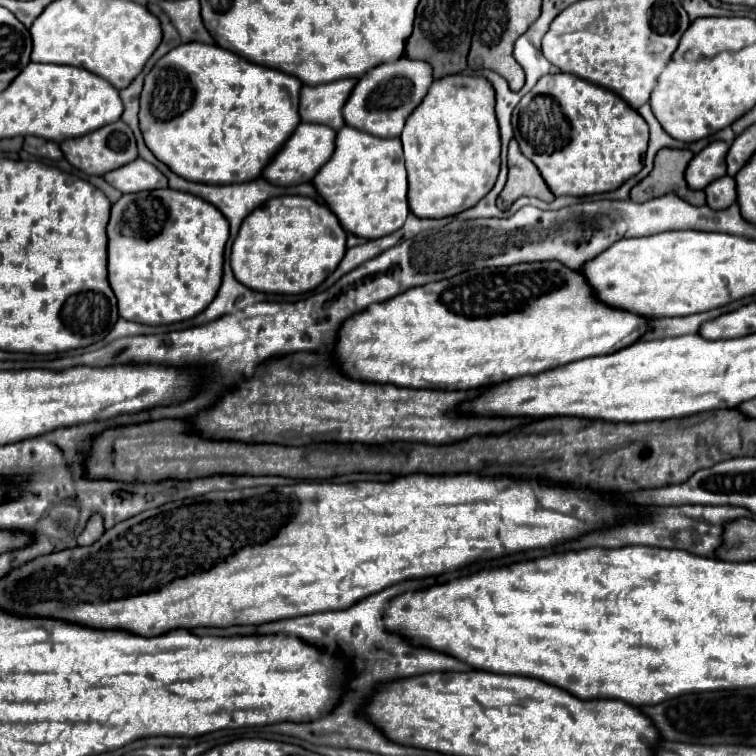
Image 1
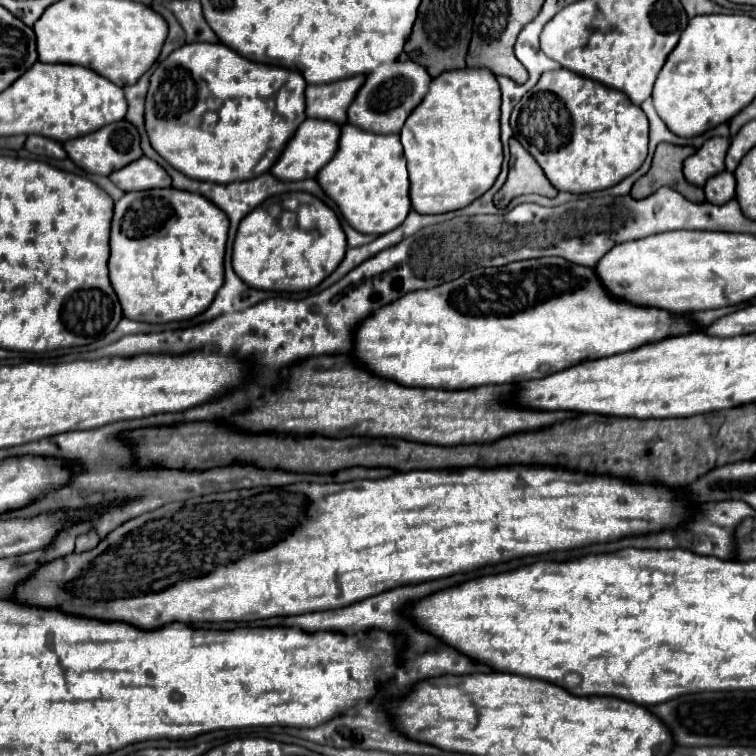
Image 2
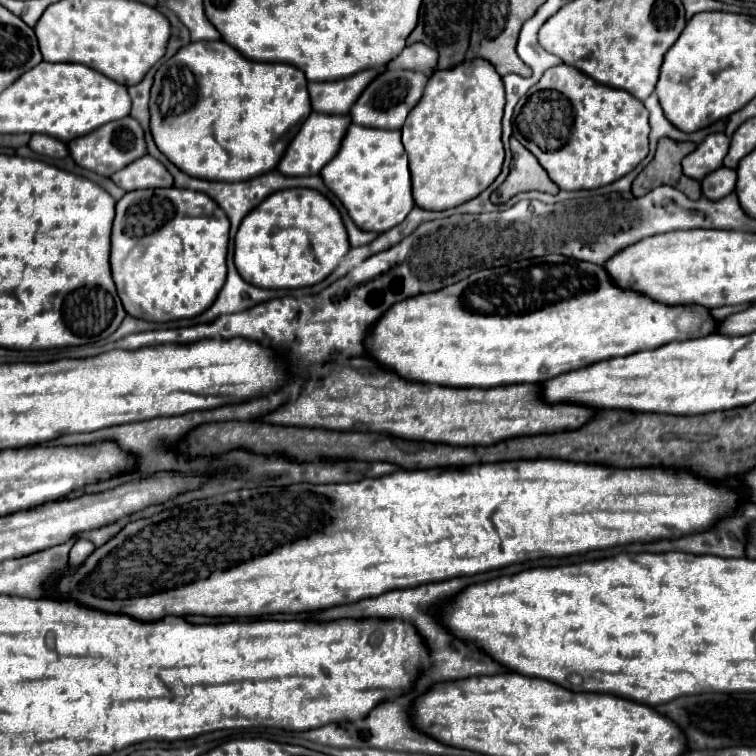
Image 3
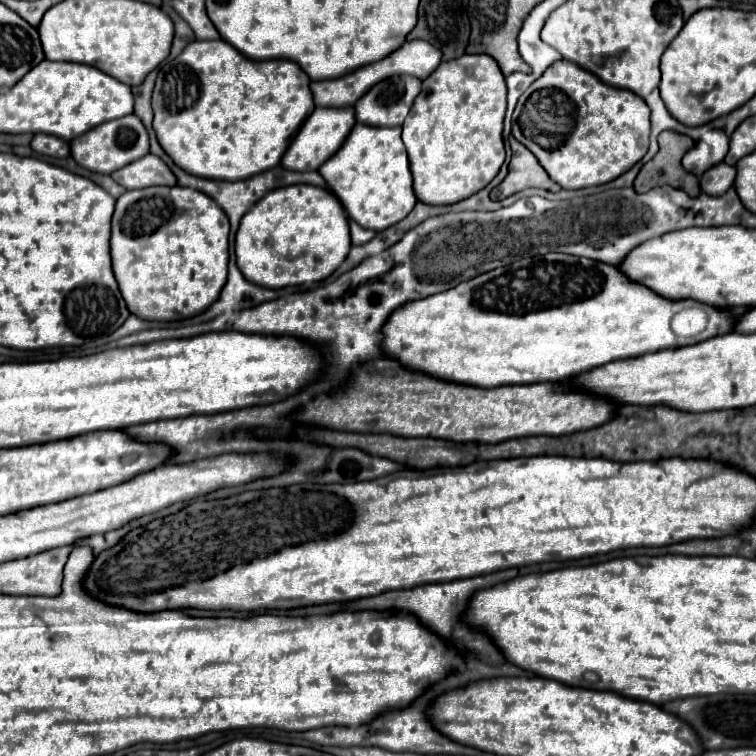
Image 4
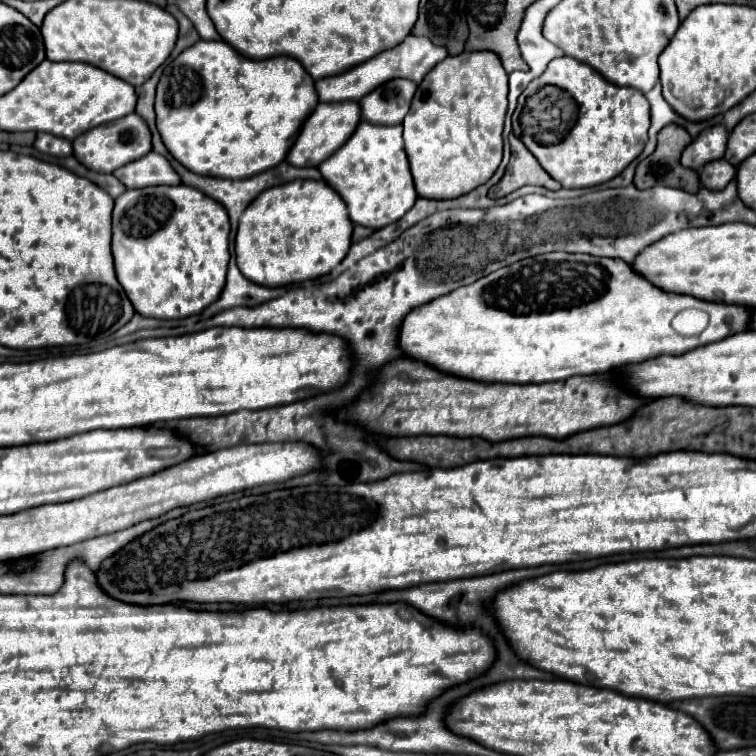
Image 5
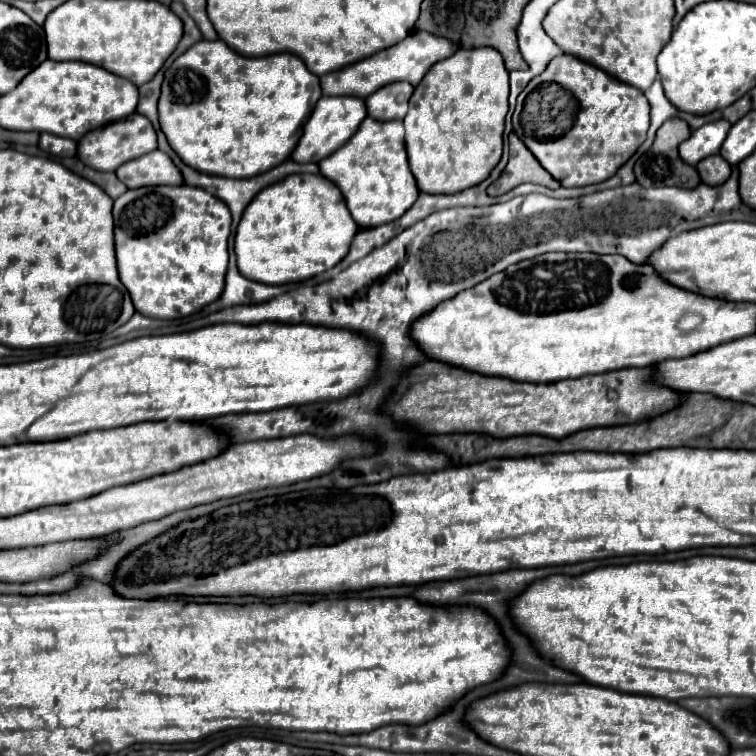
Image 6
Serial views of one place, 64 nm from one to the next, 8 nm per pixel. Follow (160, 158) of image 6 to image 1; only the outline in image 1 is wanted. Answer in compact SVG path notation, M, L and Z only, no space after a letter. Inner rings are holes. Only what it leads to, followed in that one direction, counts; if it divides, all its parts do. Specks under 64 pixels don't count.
M136 158L132 164L126 164L124 168L116 168L116 172L108 172L104 180L112 184L116 190L120 190L122 194L156 190L156 188L168 186L166 176L158 172L156 166L152 166L142 158Z

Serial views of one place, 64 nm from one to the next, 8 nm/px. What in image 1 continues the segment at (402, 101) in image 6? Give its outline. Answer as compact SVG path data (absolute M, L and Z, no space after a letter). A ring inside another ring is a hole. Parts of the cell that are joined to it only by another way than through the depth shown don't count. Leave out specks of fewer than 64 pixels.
M400 58L396 62L380 64L358 78L344 104L344 122L360 132L368 132L380 138L398 138L406 118L422 102L430 84L434 82L432 66L424 60Z

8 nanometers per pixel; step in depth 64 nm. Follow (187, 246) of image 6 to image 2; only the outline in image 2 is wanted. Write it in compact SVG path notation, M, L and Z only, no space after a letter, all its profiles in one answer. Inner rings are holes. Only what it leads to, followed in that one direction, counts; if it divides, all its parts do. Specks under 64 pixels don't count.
M164 188L128 192L114 204L110 226L110 282L120 300L122 312L130 320L166 324L190 320L212 304L224 282L224 252L228 240L228 216L200 194Z

